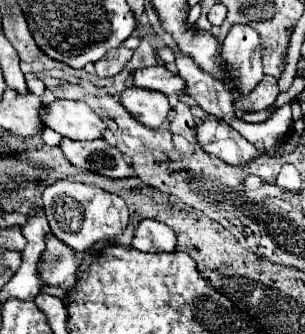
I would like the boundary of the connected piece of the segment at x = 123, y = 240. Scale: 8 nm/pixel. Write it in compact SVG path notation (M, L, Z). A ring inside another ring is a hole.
M130 220L127 228L122 234L114 238L113 243L125 248L130 247L138 223L138 220Z

